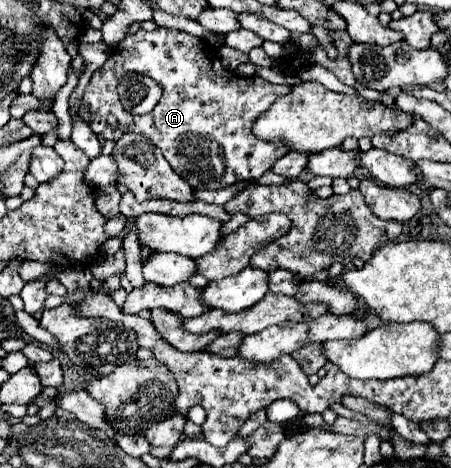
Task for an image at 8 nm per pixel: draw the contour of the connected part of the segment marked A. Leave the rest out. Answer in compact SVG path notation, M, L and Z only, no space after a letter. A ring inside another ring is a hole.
M158 28L154 32L138 30L136 34L126 36L116 48L112 48L106 64L94 72L90 84L84 90L78 114L92 128L92 132L96 136L100 136L102 140L118 140L126 132L146 136L148 140L152 140L152 144L156 144L162 150L164 158L170 162L174 172L180 174L194 190L196 188L216 190L216 188L224 188L224 186L230 186L240 180L258 180L264 172L272 170L272 164L280 156L284 156L288 152L288 148L284 148L284 144L268 144L264 140L256 140L256 136L252 136L252 124L256 122L260 112L268 110L276 98L288 94L290 90L292 90L290 86L276 86L276 84L262 80L260 76L244 78L236 72L226 70L220 62L216 46L210 46L206 40L194 38L186 32L168 30L168 28ZM124 72L148 74L150 78L154 78L158 84L164 86L164 94L152 112L148 112L144 116L134 116L124 110L118 90L116 90L118 80ZM108 114L114 114L118 118L118 122L120 122L118 130L108 128L108 124L106 124Z

